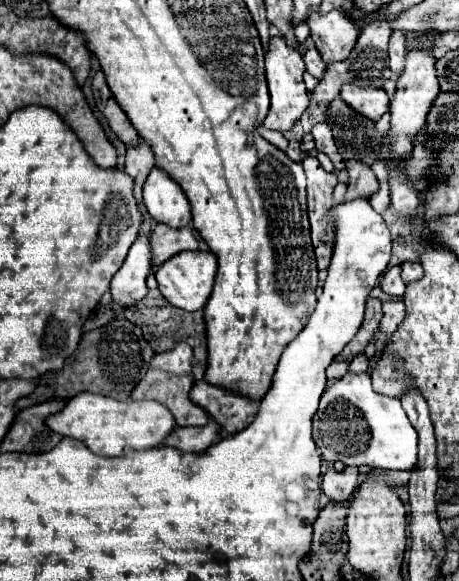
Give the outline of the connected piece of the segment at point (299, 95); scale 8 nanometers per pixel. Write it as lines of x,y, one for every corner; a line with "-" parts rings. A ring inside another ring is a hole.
284,34
270,38
270,46
266,52
266,80
268,80
268,90
270,90
270,112
264,120
266,128
286,132
294,126
294,122
308,108
308,104
310,104
308,102
308,90
306,90
304,80
302,80
304,70
306,68
302,62
302,54
286,44

